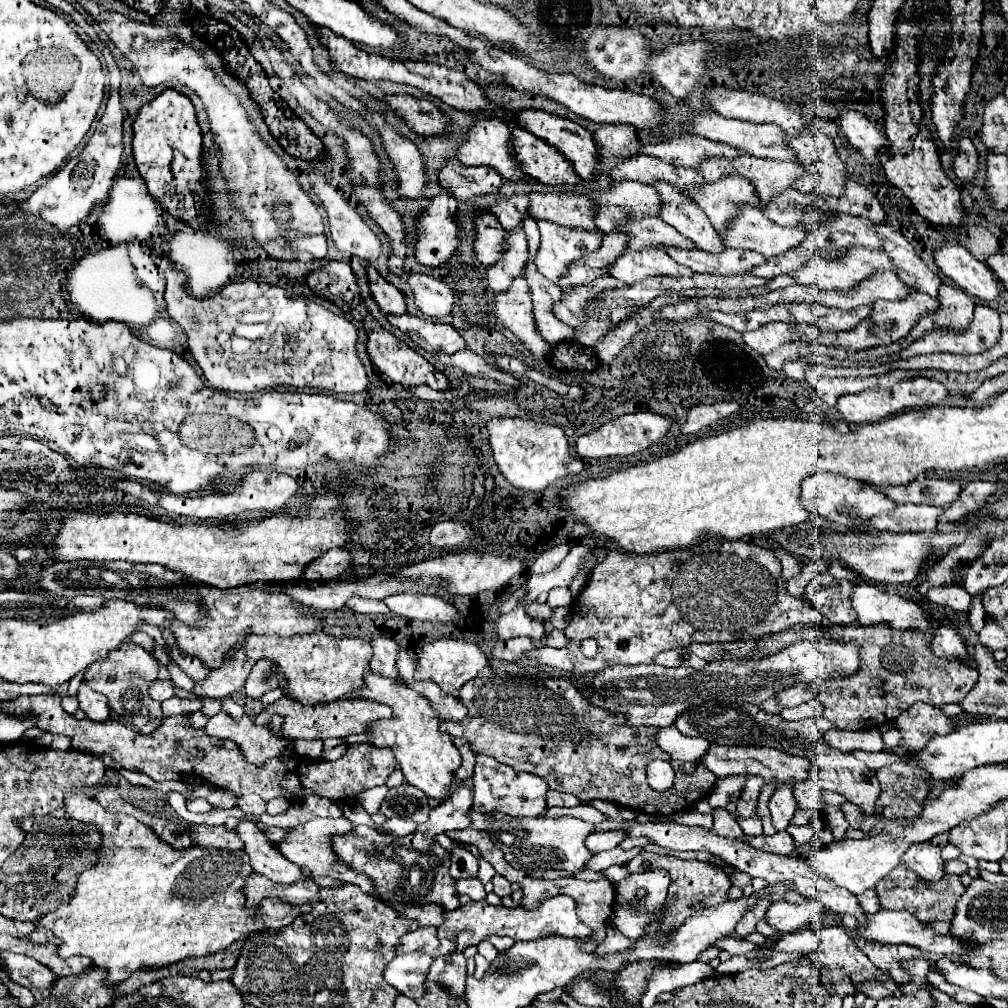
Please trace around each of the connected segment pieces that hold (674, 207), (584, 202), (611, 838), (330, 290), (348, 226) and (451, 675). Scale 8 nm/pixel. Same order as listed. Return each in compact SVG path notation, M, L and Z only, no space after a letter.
M654 184L654 188L664 200L664 206L660 210L660 218L664 222L674 226L690 240L696 240L696 244L700 244L700 248L706 252L722 254L726 250L726 244L712 228L708 216L704 216L704 212L692 202L692 198L684 196L682 192L678 192L678 188L670 184Z
M530 194L530 214L540 218L540 220L552 220L556 224L564 224L566 228L582 228L586 232L596 232L602 234L598 230L598 226L594 224L594 214L596 214L596 204L588 198L588 196L578 196L578 194L562 194L562 196L554 196L554 194Z
M592 832L586 836L586 846L590 852L602 852L602 850L612 850L620 844L620 840L624 840L624 836L620 836L620 832Z
M328 262L320 272L310 274L308 286L318 296L324 296L328 300L340 298L350 308L356 308L358 300L362 300L354 270L344 262Z
M310 172L310 180L312 180L312 186L314 186L314 194L322 200L322 206L326 208L328 212L328 222L330 222L330 234L332 234L332 240L336 244L338 250L346 252L346 254L352 254L352 256L358 256L370 264L376 264L380 252L382 252L382 242L380 238L370 230L370 226L362 220L362 216L356 212L356 208L352 208L348 204L348 200L344 200L342 192L338 192L336 188L332 188L330 184L326 184L320 176L312 174Z
M436 638L424 644L418 652L418 666L416 666L416 680L432 680L436 682L446 694L456 694L464 682L476 678L480 670L488 664L486 654L478 648L478 644L468 642L464 638Z

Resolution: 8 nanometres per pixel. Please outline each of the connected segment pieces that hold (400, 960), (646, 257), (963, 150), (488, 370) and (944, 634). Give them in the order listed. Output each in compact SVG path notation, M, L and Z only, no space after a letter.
M404 954L396 956L384 970L384 980L398 992L416 998L424 992L424 982L428 968L432 964L430 956L424 954Z
M628 250L616 264L610 268L610 276L622 280L624 284L638 284L650 276L688 276L688 268L676 264L666 252L660 250Z
M962 134L958 142L958 156L954 158L954 174L960 180L972 182L976 178L976 172L978 172L978 152L968 134Z
M460 350L456 354L436 354L440 358L440 362L462 368L468 376L478 376L478 378L492 378L496 382L502 382L500 374L478 354L474 354L472 350Z
M944 624L938 628L938 632L934 636L932 650L940 658L954 658L954 660L968 658L968 650L966 650L962 638L956 634L956 630L952 630L950 626L944 626Z

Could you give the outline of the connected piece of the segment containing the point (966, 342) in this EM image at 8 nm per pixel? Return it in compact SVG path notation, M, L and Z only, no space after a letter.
M976 306L976 316L972 320L972 328L964 334L950 334L944 330L936 330L926 334L922 340L912 344L912 356L932 354L932 352L948 352L948 354L980 354L990 350L1000 340L1000 316L996 310L986 306Z

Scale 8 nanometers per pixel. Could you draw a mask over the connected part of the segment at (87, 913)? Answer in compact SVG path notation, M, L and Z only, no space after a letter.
M70 794L66 800L64 800L64 812L66 812L66 818L76 818L78 822L86 824L86 826L96 826L96 830L102 834L102 842L100 846L96 848L96 864L84 872L78 874L78 882L76 882L76 890L72 894L72 898L68 900L66 906L54 910L54 912L48 912L44 914L42 918L36 920L36 928L34 932L28 936L30 942L38 942L38 944L46 944L48 942L48 932L52 932L60 944L58 944L58 956L60 958L68 958L68 956L86 956L90 958L92 962L92 968L102 968L106 972L106 978L104 982L114 986L114 984L120 984L124 980L128 980L136 970L150 970L150 968L162 968L162 966L168 966L168 964L174 964L174 962L180 962L188 956L210 956L210 954L216 954L224 948L228 948L232 942L244 938L246 934L250 932L256 932L256 930L264 930L264 928L282 928L284 924L290 924L296 916L308 912L308 904L304 906L290 906L290 904L284 904L284 902L278 902L278 900L262 900L260 902L260 914L252 914L252 910L244 908L244 896L242 896L242 886L244 886L244 880L246 876L252 872L252 866L250 866L250 860L248 860L248 854L244 850L214 850L214 848L188 848L188 850L172 850L168 844L160 842L158 836L144 824L140 824L136 818L132 816L126 816L122 812L108 812L104 810L94 798L88 798L86 794Z

